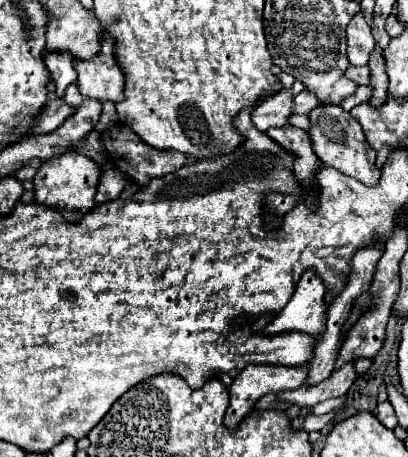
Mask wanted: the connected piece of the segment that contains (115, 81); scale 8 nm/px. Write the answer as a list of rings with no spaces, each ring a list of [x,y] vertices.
[[[104,35],[102,49],[96,57],[84,61],[74,59],[74,69],[78,73],[78,89],[84,97],[98,101],[124,101],[122,93],[122,69],[118,69],[118,61],[114,61],[114,39]]]

